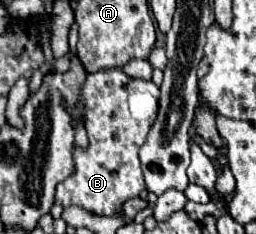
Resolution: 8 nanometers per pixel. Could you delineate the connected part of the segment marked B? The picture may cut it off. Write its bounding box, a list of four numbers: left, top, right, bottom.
[58,68,160,216]

